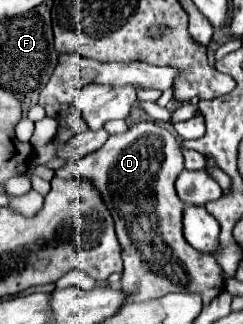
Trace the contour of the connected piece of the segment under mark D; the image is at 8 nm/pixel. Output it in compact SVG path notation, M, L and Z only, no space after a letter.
M137 123L129 127L125 133L111 135L107 143L95 151L91 157L83 157L77 165L67 165L57 171L61 177L77 177L77 179L91 179L99 193L103 195L107 209L115 219L117 239L123 251L123 277L121 287L127 291L127 301L147 301L157 299L173 291L195 291L209 303L219 289L225 288L225 279L221 267L210 254L195 251L183 237L181 231L181 215L183 215L183 201L177 197L175 179L183 171L183 155L181 145L177 139L171 137L169 129L155 123Z

